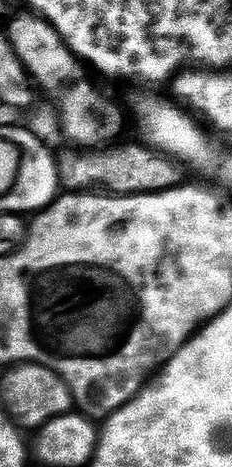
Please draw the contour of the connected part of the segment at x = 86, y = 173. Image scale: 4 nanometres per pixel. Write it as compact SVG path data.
M130 144L127 148L114 148L111 152L98 152L102 150L70 150L74 152L58 152L56 161L58 163L58 183L63 189L69 190L74 194L109 194L112 196L144 196L147 194L157 194L166 192L169 188L177 188L183 183L182 172L183 169L171 157L159 154L157 151L151 150L149 147L141 146L137 148L136 145Z

